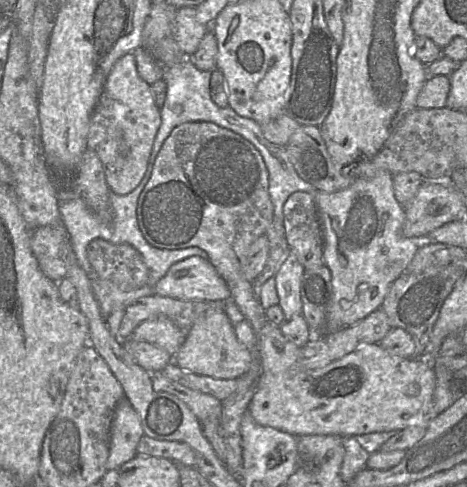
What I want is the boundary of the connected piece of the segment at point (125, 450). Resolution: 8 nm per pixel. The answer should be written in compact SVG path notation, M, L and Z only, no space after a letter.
M124 397L116 405L111 424L107 471L122 466L138 455L136 448L142 436L144 431L140 417Z

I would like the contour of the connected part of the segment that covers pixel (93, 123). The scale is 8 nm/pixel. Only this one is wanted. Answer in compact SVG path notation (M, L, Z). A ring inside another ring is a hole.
M132 53L122 56L116 61L109 73L104 89L91 116L87 137L88 149L93 150L100 159L106 183L117 195L127 195L142 180L148 166L155 137L161 126L161 110L157 107L151 92L151 86L138 74L136 60Z

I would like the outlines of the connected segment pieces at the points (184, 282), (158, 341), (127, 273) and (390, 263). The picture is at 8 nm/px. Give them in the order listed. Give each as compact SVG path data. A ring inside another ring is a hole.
M191 257L172 265L154 286L154 293L184 301L230 301L231 292L227 283L208 259Z
M157 316L142 322L133 331L130 339L158 346L174 357L185 337L186 333L169 318Z
M103 239L91 241L88 260L101 279L130 291L147 284L149 270L141 254L129 244L113 244Z
M380 172L334 193L315 194L323 231L323 260L331 272L332 299L320 334L352 326L381 308L393 282L407 269L418 250L417 240L404 237L404 207L397 201L393 175Z

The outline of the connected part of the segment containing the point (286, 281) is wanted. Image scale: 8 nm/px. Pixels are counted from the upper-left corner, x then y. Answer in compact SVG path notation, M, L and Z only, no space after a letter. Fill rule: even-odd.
M290 252L274 276L279 305L283 310L285 321L291 320L294 315L302 314L300 286L304 271L296 254Z

